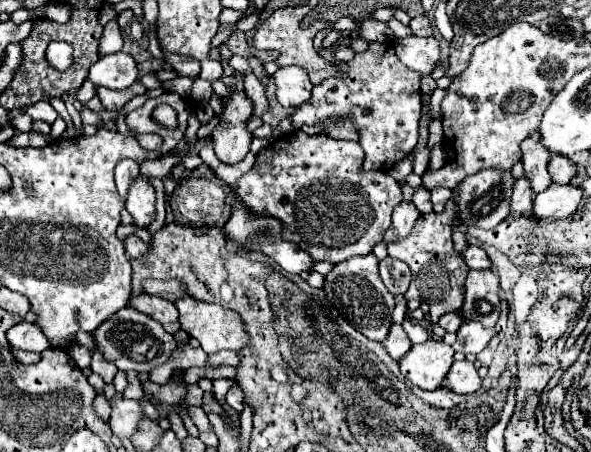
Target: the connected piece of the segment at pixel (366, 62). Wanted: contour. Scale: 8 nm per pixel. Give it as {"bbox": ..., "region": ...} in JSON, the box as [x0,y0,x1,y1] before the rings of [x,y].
{"bbox":[291,41,421,171],"region":[[[369,41],[365,53],[355,53],[351,61],[335,63],[339,67],[339,77],[329,77],[325,83],[313,87],[313,97],[309,103],[297,107],[291,113],[291,131],[301,125],[323,127],[333,119],[349,117],[359,133],[359,143],[365,151],[365,169],[389,171],[397,159],[405,159],[419,135],[421,117],[421,73],[405,67],[395,55],[391,41],[379,43]]]}

